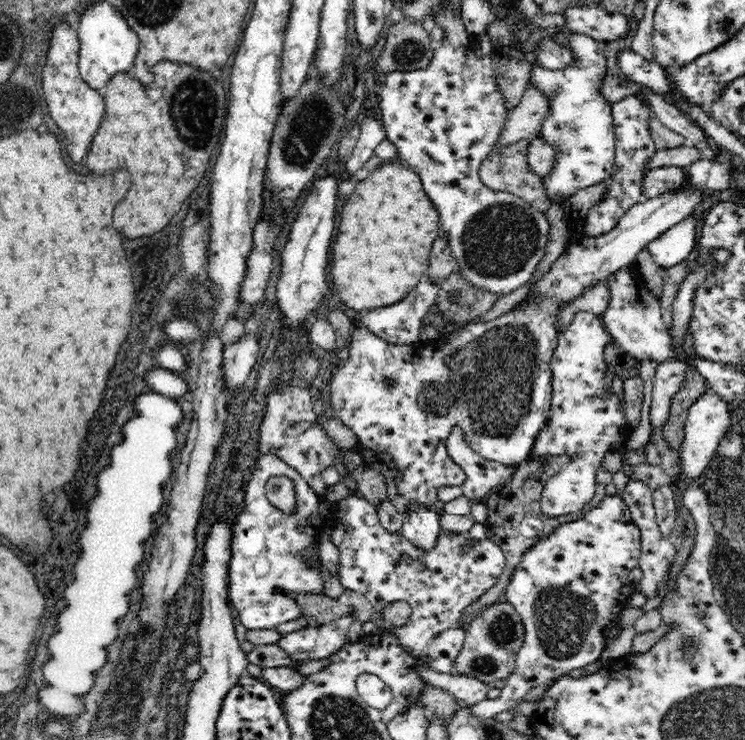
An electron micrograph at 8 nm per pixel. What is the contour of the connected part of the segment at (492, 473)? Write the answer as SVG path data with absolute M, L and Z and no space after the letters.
M460 429L450 432L446 448L456 467L465 472L461 489L469 499L487 498L492 490L508 484L517 468L482 458L468 446Z

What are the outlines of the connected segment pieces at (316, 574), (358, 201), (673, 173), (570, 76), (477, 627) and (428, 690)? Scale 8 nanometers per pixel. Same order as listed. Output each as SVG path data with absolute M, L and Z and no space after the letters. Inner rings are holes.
M262 454L255 462L252 479L249 481L244 494L244 508L232 524L231 534L231 559L229 562L229 600L233 610L238 614L238 620L248 630L275 629L283 622L290 622L301 616L301 606L297 603L296 595L324 594L323 578L319 566L311 566L311 561L317 561L319 549L320 519L317 512L319 496L312 487L302 478L302 475L291 466L288 466L275 454ZM271 476L286 476L294 483L296 510L294 514L284 514L276 509L266 497L266 481Z
M394 160L382 164L384 166L374 170L366 180L358 182L356 192L346 200L340 212L338 236L332 246L332 282L336 284L340 298L354 310L374 310L406 298L428 270L430 248L440 236L438 212L426 196L418 174Z
M686 167L650 168L642 182L642 193L646 198L656 198L660 194L682 190L686 186Z
M572 34L566 47L574 53L574 64L564 70L540 69L531 78L537 90L550 101L550 112L542 122L537 140L556 147L554 170L542 178L544 191L551 202L558 204L576 191L594 186L606 179L613 170L615 132L611 103L602 95L602 81L608 72L605 43L588 38L585 34Z
M509 602L494 603L492 606L481 610L478 614L470 618L462 628L465 632L465 639L461 651L458 653L453 664L452 673L477 678L490 686L495 680L507 679L516 670L516 655L518 649L523 645L525 630L520 616L518 616L516 609Z
M423 682L422 692L416 699L416 703L424 707L424 715L428 724L436 719L448 720L462 704L457 698L453 698L450 693L437 686L429 686Z

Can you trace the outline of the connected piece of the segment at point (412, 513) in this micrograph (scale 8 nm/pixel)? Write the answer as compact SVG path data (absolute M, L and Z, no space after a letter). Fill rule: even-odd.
M412 504L403 516L402 535L418 550L432 550L436 546L441 526L436 511L424 504Z

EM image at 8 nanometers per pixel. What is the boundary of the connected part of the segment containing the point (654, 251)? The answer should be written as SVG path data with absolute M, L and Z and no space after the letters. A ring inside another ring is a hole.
M687 216L646 246L658 267L665 270L686 261L697 246L696 224L695 217Z

